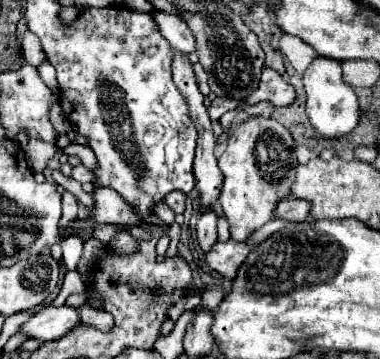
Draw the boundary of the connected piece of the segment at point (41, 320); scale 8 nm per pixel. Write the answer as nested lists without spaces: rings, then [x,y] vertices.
[[[48,307],[32,315],[22,327],[20,333],[38,339],[38,341],[54,341],[66,335],[76,323],[80,321],[80,315],[74,307]]]

